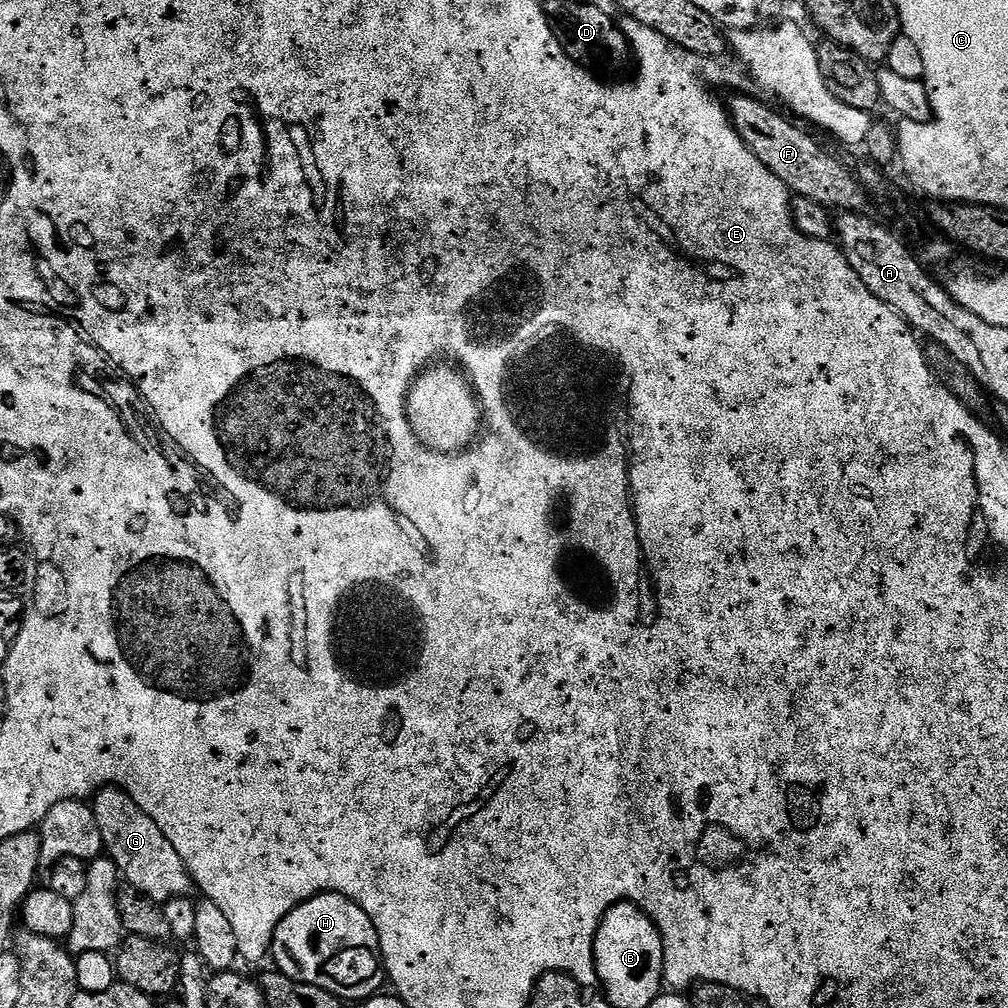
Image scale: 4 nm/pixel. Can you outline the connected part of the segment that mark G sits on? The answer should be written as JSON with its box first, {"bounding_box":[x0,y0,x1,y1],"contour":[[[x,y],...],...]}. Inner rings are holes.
{"bounding_box":[90,786,193,906],"contour":[[[105,786],[95,793],[90,807],[96,815],[107,859],[116,863],[116,871],[128,879],[129,889],[141,892],[161,906],[176,897],[187,897],[193,887],[192,877],[184,869],[178,852],[170,846],[158,826],[134,801],[116,786]]]}

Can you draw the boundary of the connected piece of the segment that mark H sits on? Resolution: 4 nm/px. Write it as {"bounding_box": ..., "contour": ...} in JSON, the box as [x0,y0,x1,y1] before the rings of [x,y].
{"bounding_box":[270,892,386,1000],"contour":[[[333,892],[302,902],[278,922],[272,935],[270,960],[284,976],[320,988],[335,999],[371,1000],[386,984],[380,943],[370,918],[354,902]]]}

